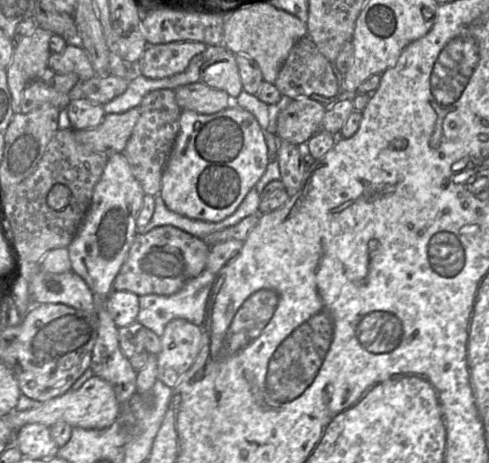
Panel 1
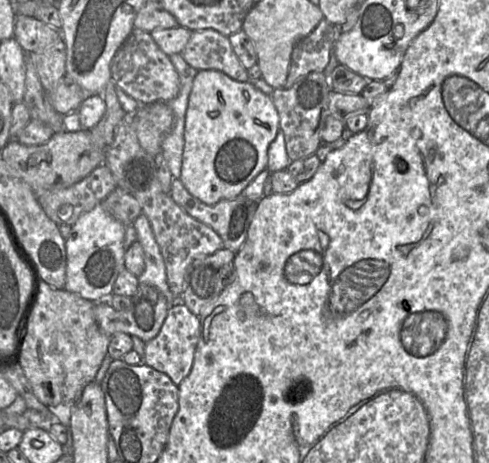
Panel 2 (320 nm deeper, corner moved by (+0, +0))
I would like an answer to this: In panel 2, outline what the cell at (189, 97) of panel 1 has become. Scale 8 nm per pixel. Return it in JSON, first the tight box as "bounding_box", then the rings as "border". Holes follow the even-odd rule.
{"bounding_box":[111,30,180,105],"border":[[[134,30],[113,57],[111,79],[116,87],[121,88],[140,105],[171,101],[180,91],[179,75],[170,62],[170,57],[158,47],[151,33],[143,30]]]}

